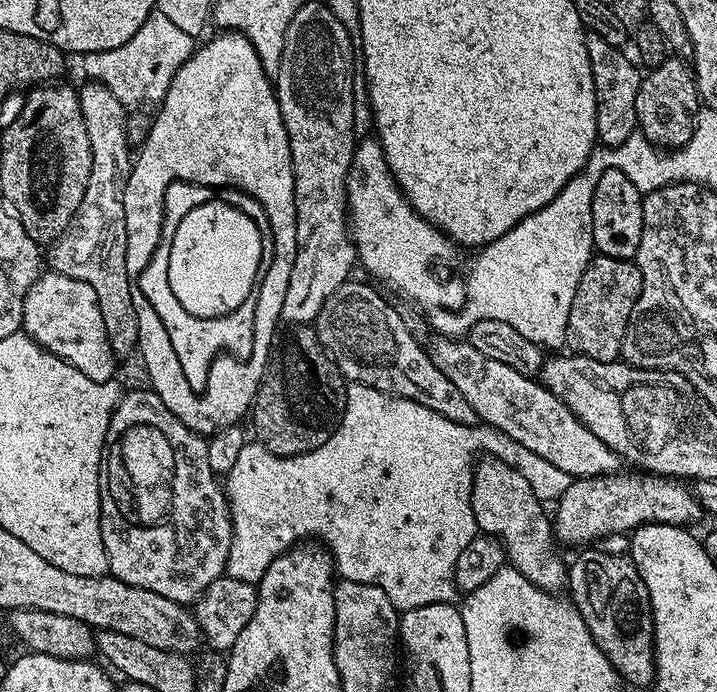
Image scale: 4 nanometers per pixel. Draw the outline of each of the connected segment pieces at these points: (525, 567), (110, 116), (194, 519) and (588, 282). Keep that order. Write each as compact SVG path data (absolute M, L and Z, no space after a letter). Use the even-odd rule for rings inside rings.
M476 443L474 450L470 450L470 459L474 469L471 506L479 531L499 540L509 565L522 573L529 585L547 594L562 592L567 587L567 567L556 554L553 525L543 510L543 503L524 492L505 494L506 490L526 486L518 466L488 452L481 443Z
M88 88L79 89L78 92L78 112L82 117L86 130L88 131L88 137L90 138L90 154L92 155L92 169L90 170L90 180L86 186L86 192L80 203L80 209L77 210L74 217L74 222L69 224L64 233L60 236L57 236L55 240L51 241L49 250L46 252L46 260L48 260L52 265L50 265L51 271L63 273L65 276L74 278L75 280L81 280L86 282L90 286L94 286L94 290L98 294L98 306L102 310L102 322L106 326L106 334L108 335L108 342L111 348L111 351L115 352L117 357L124 358L137 351L140 339L138 338L138 318L136 317L136 311L132 305L132 295L130 294L130 282L128 281L128 275L126 274L126 246L128 245L128 235L126 234L126 214L124 213L125 204L124 204L124 190L122 185L122 172L120 176L120 163L124 160L124 136L120 133L120 124L116 121L116 116L108 108L103 108L102 105L96 104L96 100L92 97L92 92Z
M145 390L145 392L132 392L129 394L121 395L119 404L116 405L116 409L112 411L112 421L108 427L108 433L106 434L106 459L102 465L103 475L106 477L106 484L101 485L100 488L100 534L103 540L103 546L106 548L107 554L107 564L109 573L115 577L116 580L120 580L132 588L144 589L147 592L158 593L158 595L166 598L167 600L174 601L176 604L182 604L185 606L195 603L200 596L204 593L207 587L212 584L212 582L220 578L227 569L227 562L229 556L230 546L232 545L232 515L231 515L231 505L227 499L227 493L221 484L219 475L217 475L213 470L212 466L208 461L208 450L207 450L207 441L197 433L193 432L191 428L186 427L176 415L171 412L171 410L166 407L162 402L162 398L158 398L158 394L151 390Z
M597 255L582 274L574 294L568 332L588 344L615 345L633 323L636 303L640 301L640 286L640 272L632 260L614 260Z

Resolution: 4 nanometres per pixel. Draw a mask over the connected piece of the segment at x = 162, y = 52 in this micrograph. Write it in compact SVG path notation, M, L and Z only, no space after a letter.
M153 9L145 22L142 32L137 33L137 36L130 43L123 44L120 47L115 47L114 50L98 51L87 53L84 57L84 72L85 74L104 84L107 90L120 102L126 106L136 105L142 93L145 92L148 82L152 76L148 72L142 70L142 50L144 50L144 60L150 64L153 61L160 61L170 55L175 54L178 57L179 63L184 63L189 59L196 48L195 37L192 37L184 30L174 26L166 14Z

